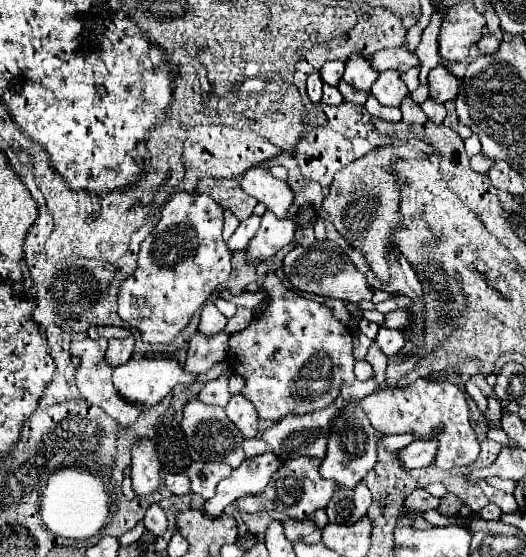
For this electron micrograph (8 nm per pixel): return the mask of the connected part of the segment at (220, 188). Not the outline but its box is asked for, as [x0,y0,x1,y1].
[196,177,256,221]

